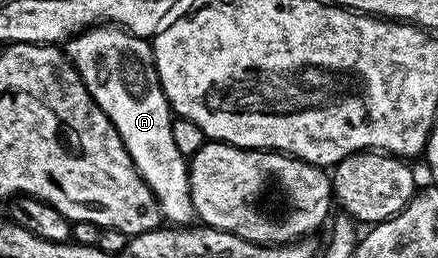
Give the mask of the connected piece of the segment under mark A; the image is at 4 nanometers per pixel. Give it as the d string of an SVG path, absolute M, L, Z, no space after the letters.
M97 26L67 41L66 55L75 66L80 81L86 86L96 105L104 111L106 118L110 118L110 122L118 130L134 166L140 171L141 178L148 183L150 190L160 202L161 217L172 226L191 225L196 220L196 211L192 205L188 181L189 161L180 155L178 146L174 142L172 133L174 113L168 106L168 99L156 73L151 43L145 37L135 36L133 32L125 32L119 26Z

